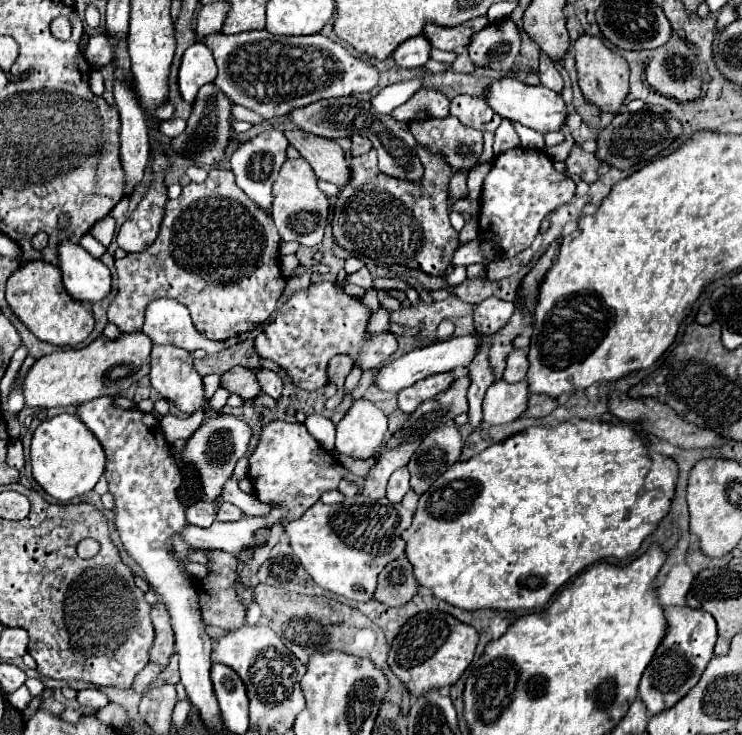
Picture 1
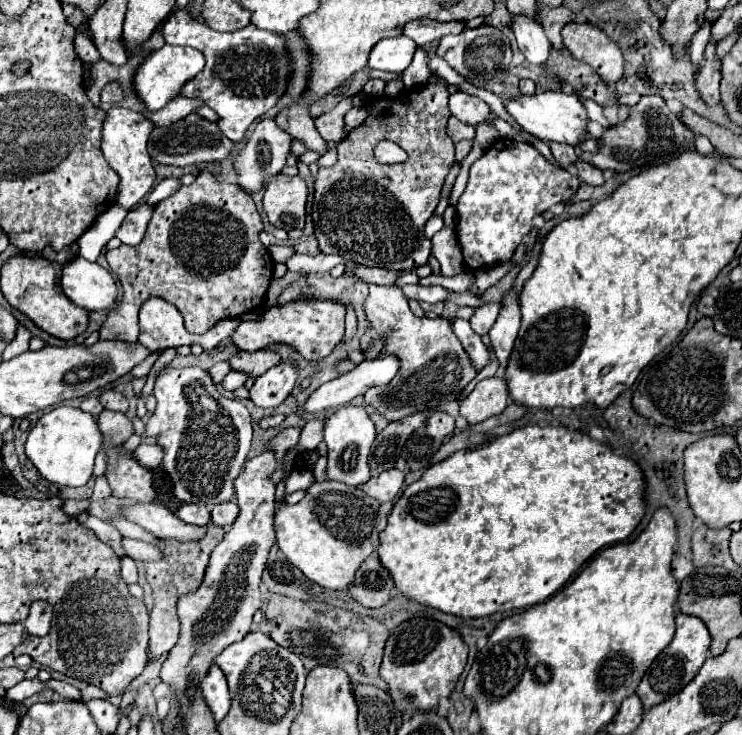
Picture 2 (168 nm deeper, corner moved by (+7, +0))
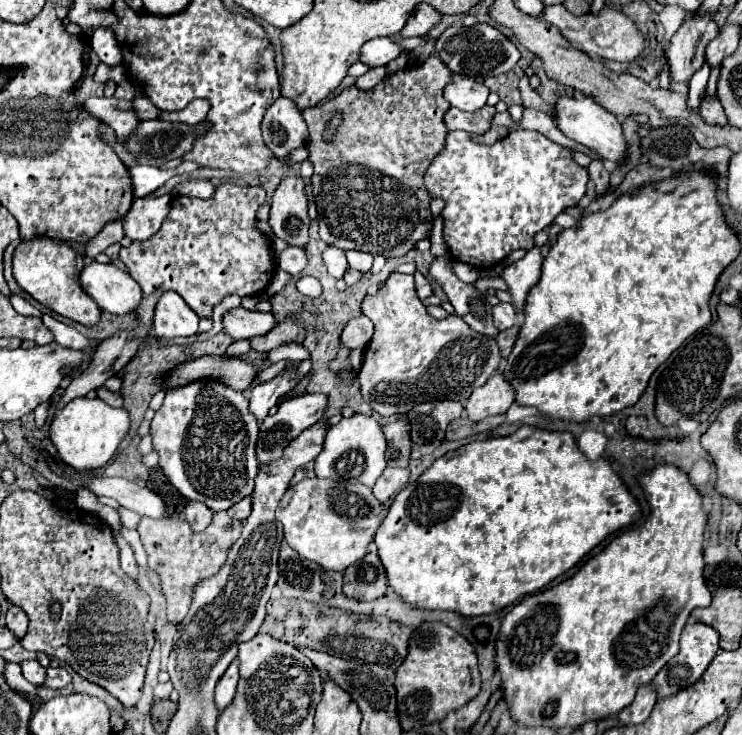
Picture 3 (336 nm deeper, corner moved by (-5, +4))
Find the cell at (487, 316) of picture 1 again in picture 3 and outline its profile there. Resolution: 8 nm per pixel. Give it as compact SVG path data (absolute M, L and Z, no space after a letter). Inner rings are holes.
M498 303L494 309L492 309L492 315L494 315L494 325L504 331L508 327L512 327L516 323L516 311L510 303Z

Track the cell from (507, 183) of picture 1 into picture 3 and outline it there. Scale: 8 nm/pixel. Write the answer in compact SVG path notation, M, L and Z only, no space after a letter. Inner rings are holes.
M510 129L510 133L498 139L494 145L482 145L470 139L466 131L450 131L446 135L444 149L436 159L432 159L428 171L424 173L424 187L432 199L442 199L444 209L440 217L444 219L444 241L450 255L456 261L468 263L478 271L494 267L508 253L516 249L532 249L534 235L554 223L556 215L568 207L578 205L586 193L588 171L572 159L572 149L562 147L538 131Z

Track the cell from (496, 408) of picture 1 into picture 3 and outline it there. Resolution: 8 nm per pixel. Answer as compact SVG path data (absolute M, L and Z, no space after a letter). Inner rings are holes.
M492 375L482 387L472 391L466 403L466 415L472 421L482 421L490 415L502 415L514 403L514 389L504 375Z

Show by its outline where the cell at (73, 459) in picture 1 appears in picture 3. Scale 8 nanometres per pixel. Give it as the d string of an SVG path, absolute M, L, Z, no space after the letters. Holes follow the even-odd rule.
M80 397L70 401L52 421L50 425L50 439L54 441L62 461L68 467L94 471L108 465L108 461L118 451L118 445L128 435L130 429L130 415L124 407L110 407L102 399L88 399Z

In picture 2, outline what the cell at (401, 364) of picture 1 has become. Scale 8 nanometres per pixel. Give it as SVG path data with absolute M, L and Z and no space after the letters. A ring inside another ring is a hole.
M382 355L372 361L362 361L350 373L340 375L316 389L306 401L304 409L316 413L322 409L348 405L354 397L364 395L364 391L370 387L390 383L396 371L400 371L400 359L396 359L396 355Z

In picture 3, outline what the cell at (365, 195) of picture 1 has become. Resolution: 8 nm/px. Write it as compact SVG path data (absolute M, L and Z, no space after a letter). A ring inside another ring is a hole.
M432 53L424 63L398 69L368 91L350 85L342 89L342 93L334 99L328 99L326 103L302 111L310 131L306 149L308 161L314 165L312 193L318 207L320 237L326 239L328 245L338 247L342 251L356 249L372 255L402 257L414 247L416 241L430 237L430 195L424 189L422 177L430 161L444 147L444 139L448 133L444 125L444 113L450 105L444 101L442 89L446 83L452 81L452 77L454 75L448 71L448 67L444 67L436 53ZM332 111L342 111L342 119L332 135L332 141L324 141L324 135L330 127Z

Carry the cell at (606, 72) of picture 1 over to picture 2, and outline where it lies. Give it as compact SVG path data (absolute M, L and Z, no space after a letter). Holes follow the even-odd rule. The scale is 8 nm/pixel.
M568 23L562 29L564 47L582 63L588 63L608 85L622 79L624 59L614 41L610 41L600 29L588 23Z

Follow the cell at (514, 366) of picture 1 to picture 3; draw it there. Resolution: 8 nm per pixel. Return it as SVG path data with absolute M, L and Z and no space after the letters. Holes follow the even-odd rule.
M532 247L520 261L508 265L500 275L508 283L510 295L518 307L524 307L530 287L538 283L540 267L542 267L540 247Z

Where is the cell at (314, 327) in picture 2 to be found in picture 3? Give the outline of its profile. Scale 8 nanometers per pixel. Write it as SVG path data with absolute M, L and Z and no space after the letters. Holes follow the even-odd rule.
M236 307L222 317L222 325L232 339L252 339L266 335L276 325L276 319L272 313L248 311L244 307Z

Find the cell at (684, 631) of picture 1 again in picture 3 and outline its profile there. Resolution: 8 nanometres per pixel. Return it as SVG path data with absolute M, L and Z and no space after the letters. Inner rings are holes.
M690 621L684 627L684 631L682 631L678 655L660 669L660 673L656 675L656 679L652 679L652 687L658 693L658 697L670 697L670 695L676 695L682 689L692 687L702 677L702 673L706 671L706 667L714 659L716 651L718 651L718 633L712 627L704 625L704 623Z

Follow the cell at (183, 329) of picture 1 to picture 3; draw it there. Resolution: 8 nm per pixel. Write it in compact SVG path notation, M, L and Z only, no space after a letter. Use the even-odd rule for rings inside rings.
M166 291L154 309L154 337L174 339L198 333L198 315L186 305L186 301L174 293Z

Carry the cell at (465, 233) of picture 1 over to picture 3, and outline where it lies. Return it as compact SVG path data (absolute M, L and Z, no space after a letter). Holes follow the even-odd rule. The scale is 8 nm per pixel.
M453 261L454 271L456 271L456 277L466 281L466 283L474 283L478 277L480 277L480 271L476 271L472 265L466 265L462 261Z

